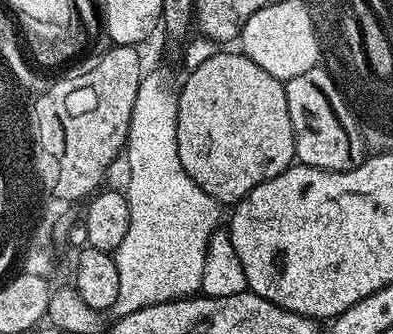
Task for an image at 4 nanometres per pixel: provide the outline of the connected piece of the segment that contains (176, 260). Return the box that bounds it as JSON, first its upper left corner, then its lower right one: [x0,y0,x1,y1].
[111,69,223,317]

